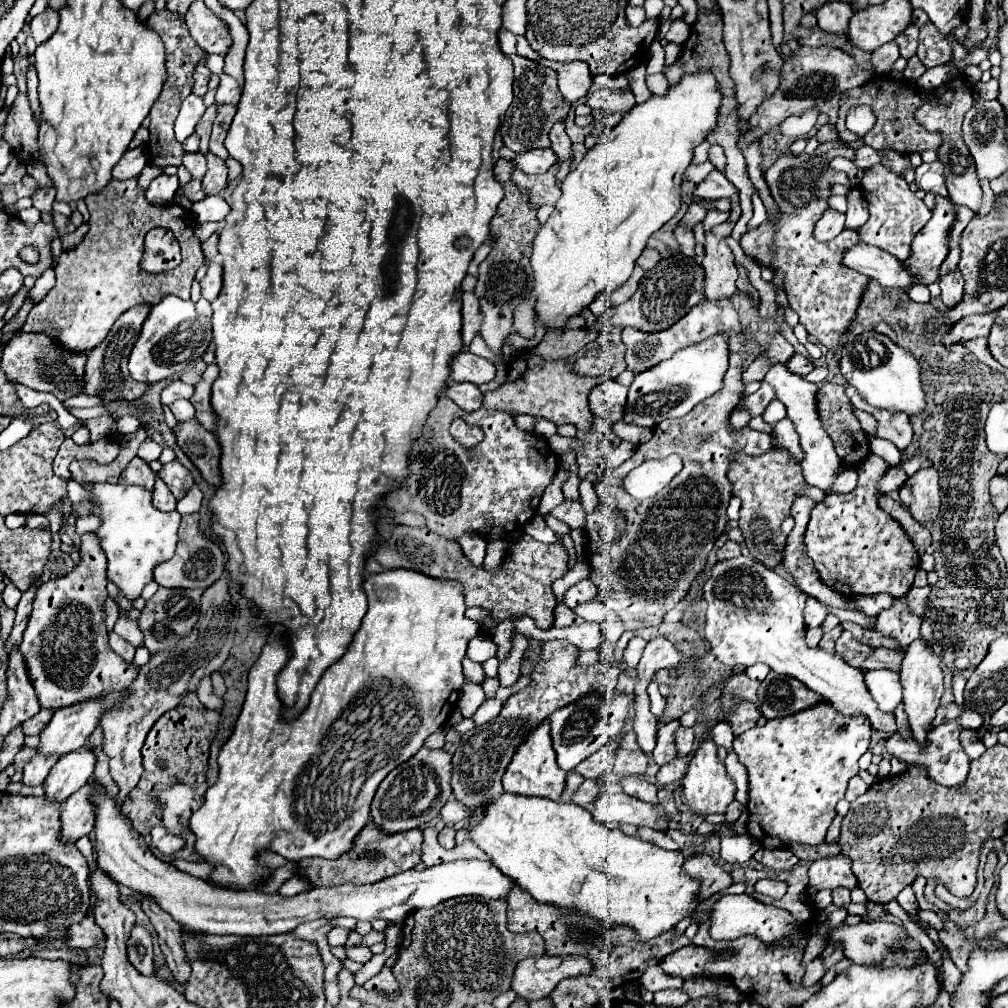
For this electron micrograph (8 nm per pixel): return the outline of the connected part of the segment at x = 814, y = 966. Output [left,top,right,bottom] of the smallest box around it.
[803,958,825,986]

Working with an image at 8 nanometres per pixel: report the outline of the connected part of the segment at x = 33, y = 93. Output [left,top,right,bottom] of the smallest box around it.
[27,66,41,122]

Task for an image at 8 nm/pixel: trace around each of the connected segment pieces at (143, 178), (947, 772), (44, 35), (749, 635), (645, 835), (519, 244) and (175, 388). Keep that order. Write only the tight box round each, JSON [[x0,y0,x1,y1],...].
[[139,164,162,190],[885,710,991,786],[29,6,59,44],[705,554,897,732],[638,827,678,851],[475,158,541,392],[161,380,195,406]]

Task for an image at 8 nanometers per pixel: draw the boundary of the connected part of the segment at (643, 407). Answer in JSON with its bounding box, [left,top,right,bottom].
[623,336,729,428]

